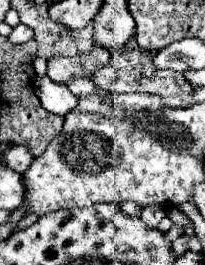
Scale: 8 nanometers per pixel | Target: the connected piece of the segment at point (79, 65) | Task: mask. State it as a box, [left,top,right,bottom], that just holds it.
[47,45,109,83]

